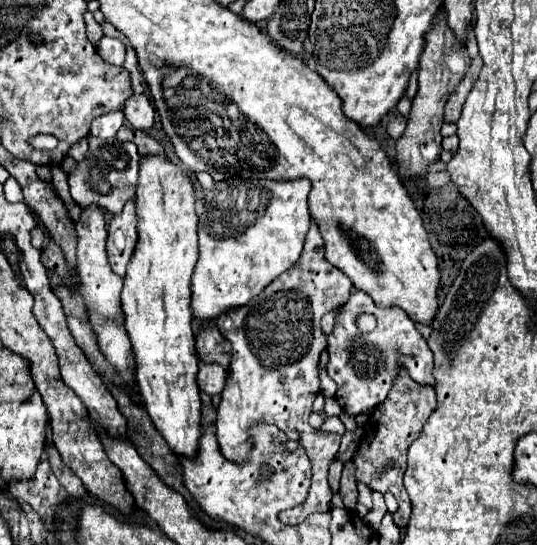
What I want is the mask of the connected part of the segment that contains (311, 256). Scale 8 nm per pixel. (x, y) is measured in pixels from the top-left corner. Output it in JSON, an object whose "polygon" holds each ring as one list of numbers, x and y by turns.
{"polygon":[[313,223,299,261,269,283,247,305,229,311,227,315,233,317,229,327,223,323,223,317,217,319,221,335,233,345,225,389,217,407,217,441,223,455,233,461,243,461,252,450,249,429,253,423,273,423,285,431,287,437,303,445,313,465,313,485,309,495,301,505,285,511,285,519,281,519,285,525,299,525,315,511,325,513,333,509,327,469,339,451,341,435,313,429,307,419,311,415,313,399,319,393,317,361,321,351,327,349,327,337,321,331,321,317,345,303,351,287,351,279,325,259,323,237]]}

